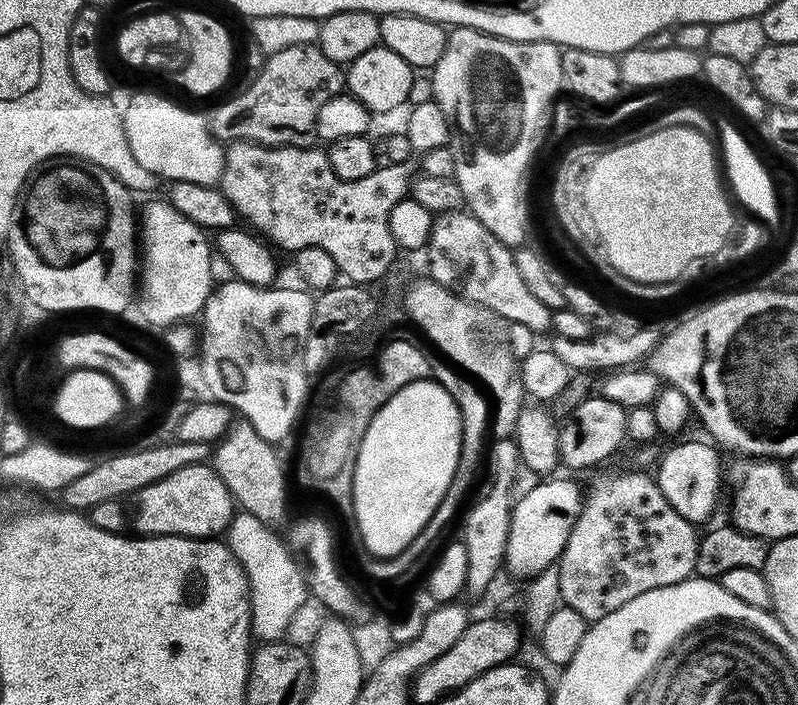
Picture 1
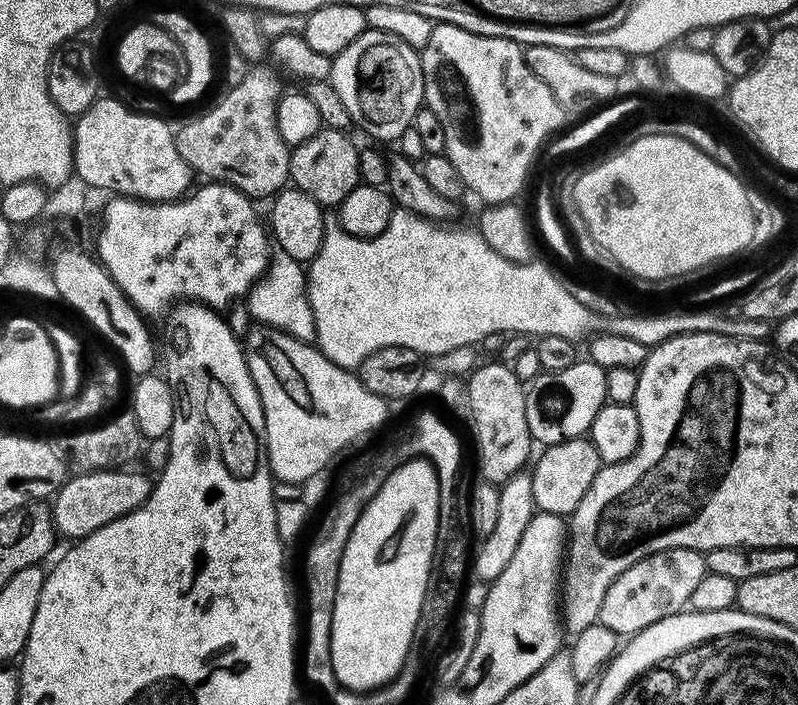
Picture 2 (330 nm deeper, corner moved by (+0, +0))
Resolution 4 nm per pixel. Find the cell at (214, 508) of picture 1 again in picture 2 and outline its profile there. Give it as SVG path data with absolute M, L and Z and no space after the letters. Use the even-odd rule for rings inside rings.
M111 468L69 475L50 504L52 521L56 523L57 533L61 537L69 536L69 541L75 542L141 508L152 492L154 480L147 471L132 471Z

